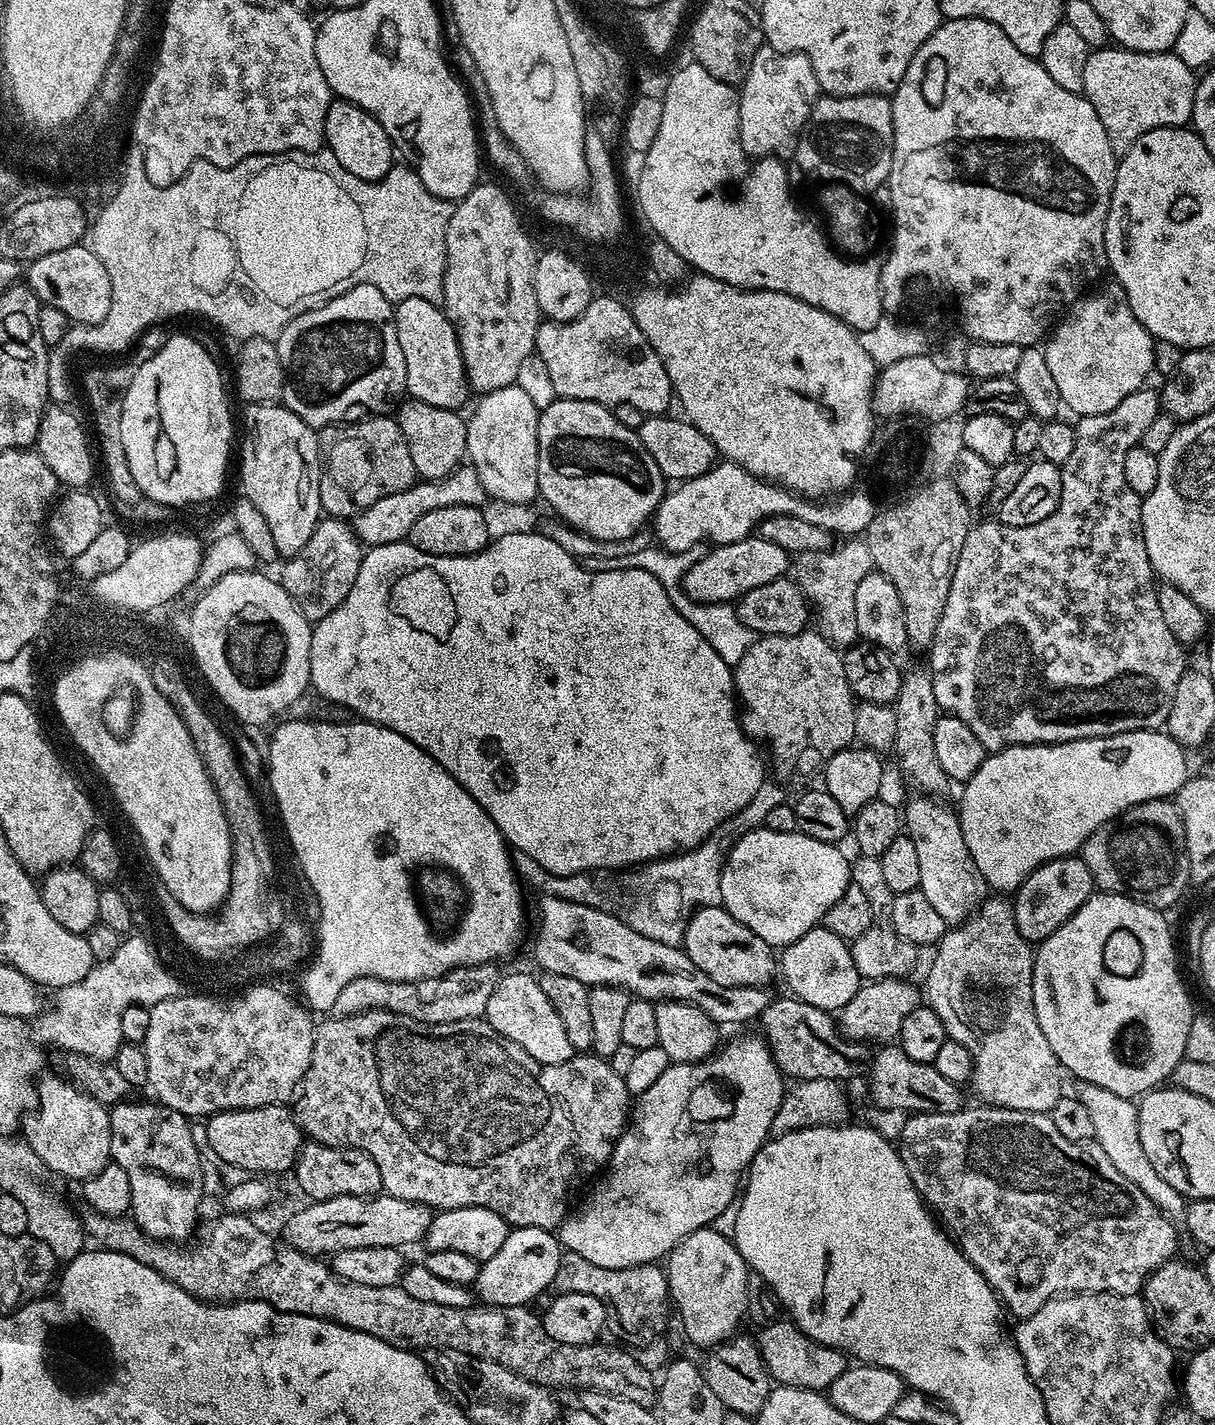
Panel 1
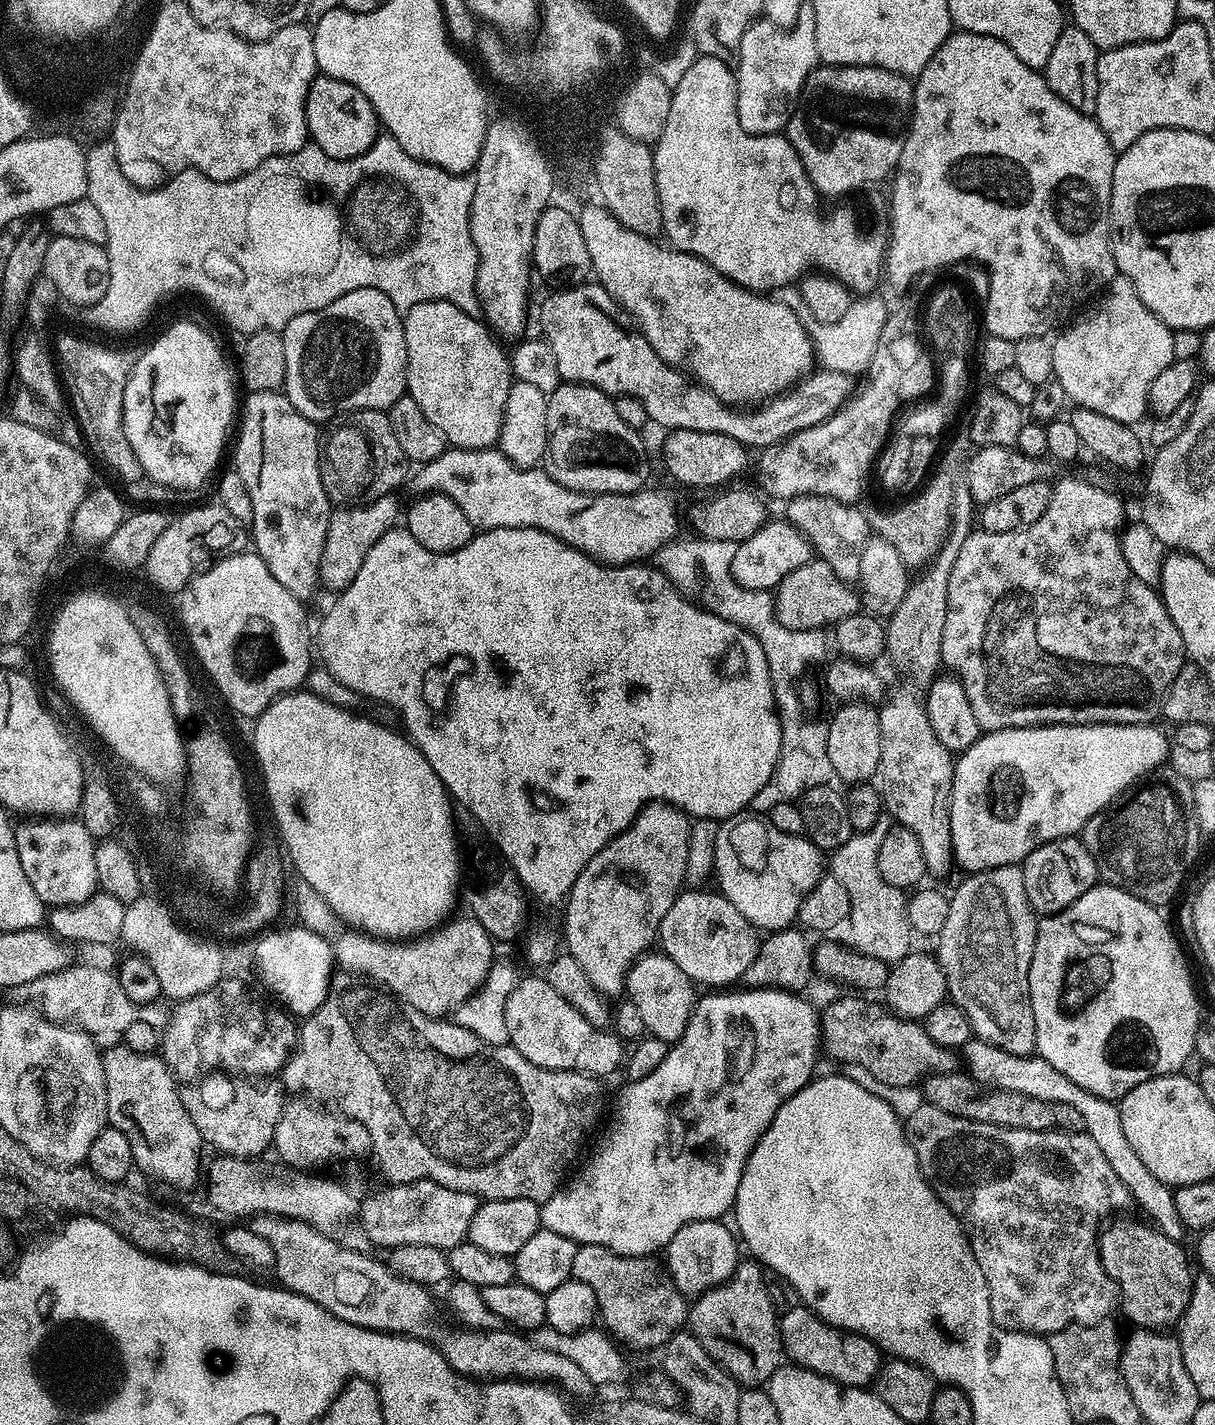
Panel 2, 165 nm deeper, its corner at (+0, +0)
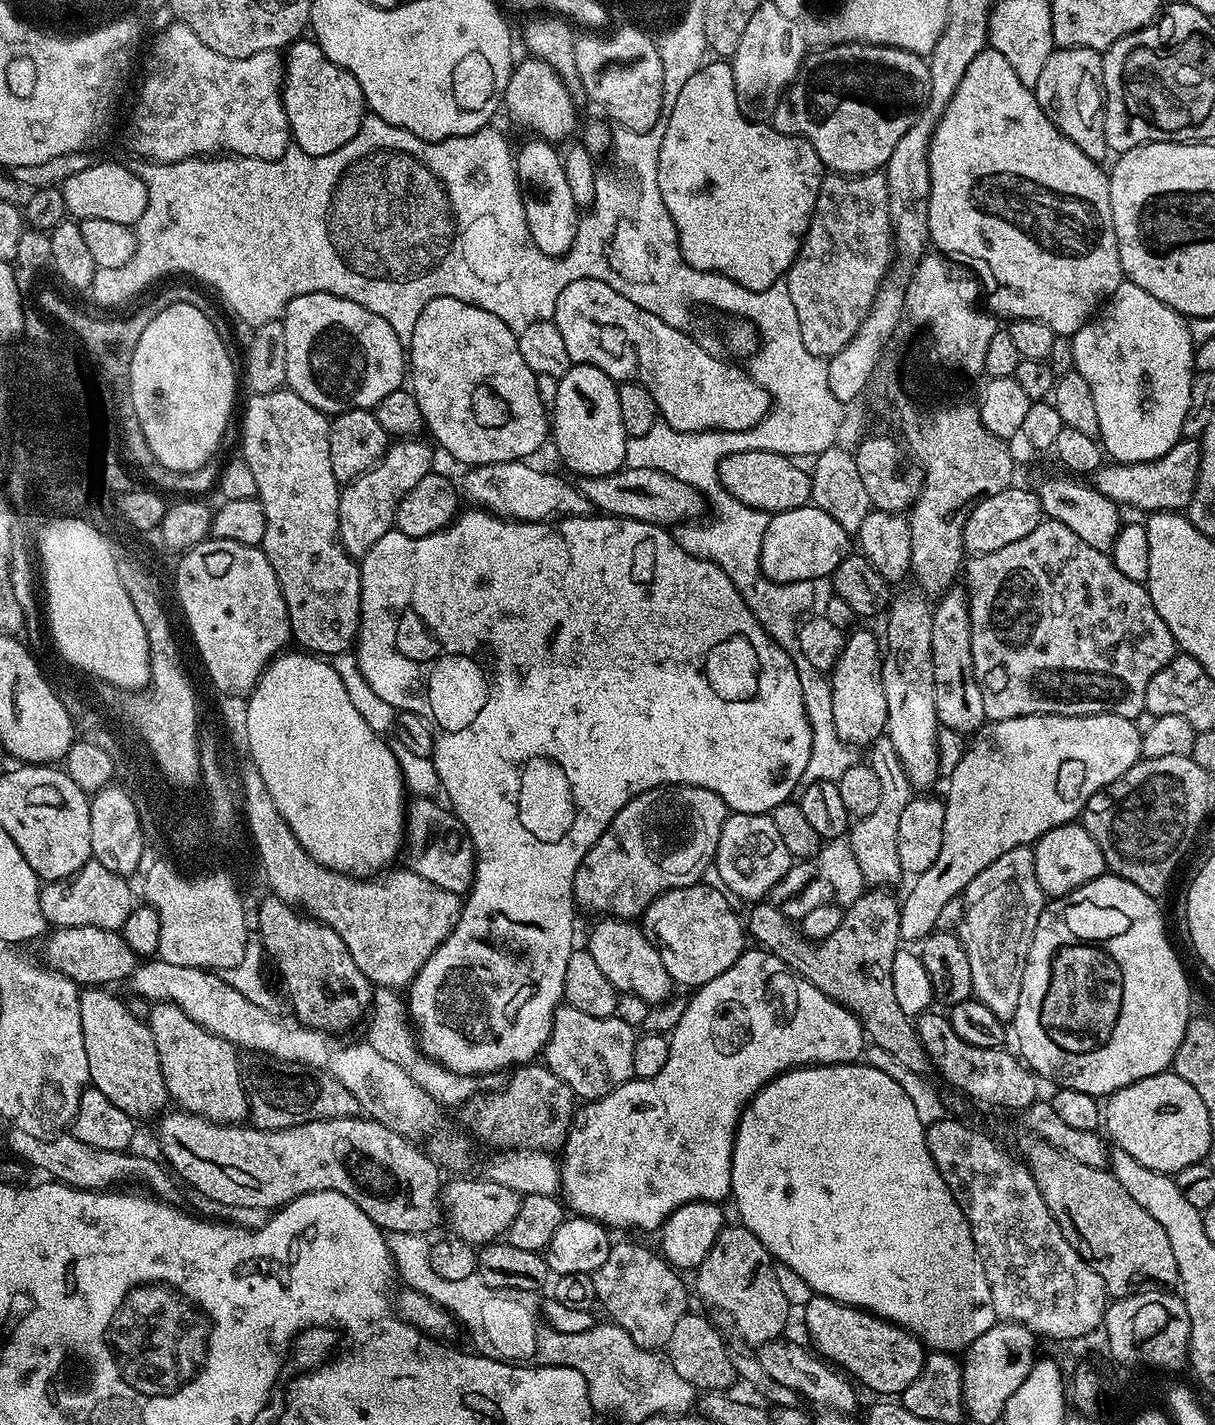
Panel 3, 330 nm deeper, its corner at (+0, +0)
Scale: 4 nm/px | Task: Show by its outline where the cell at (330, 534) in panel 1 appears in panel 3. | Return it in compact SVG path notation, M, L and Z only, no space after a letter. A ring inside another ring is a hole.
M400 438L389 443L384 451L384 457L366 474L350 484L345 484L340 490L338 502L338 530L340 544L347 556L362 558L370 554L370 549L390 531L396 523L396 511L402 498L422 478L433 471L433 445L424 438ZM425 440L425 441L424 441ZM428 444L429 445L428 445Z

